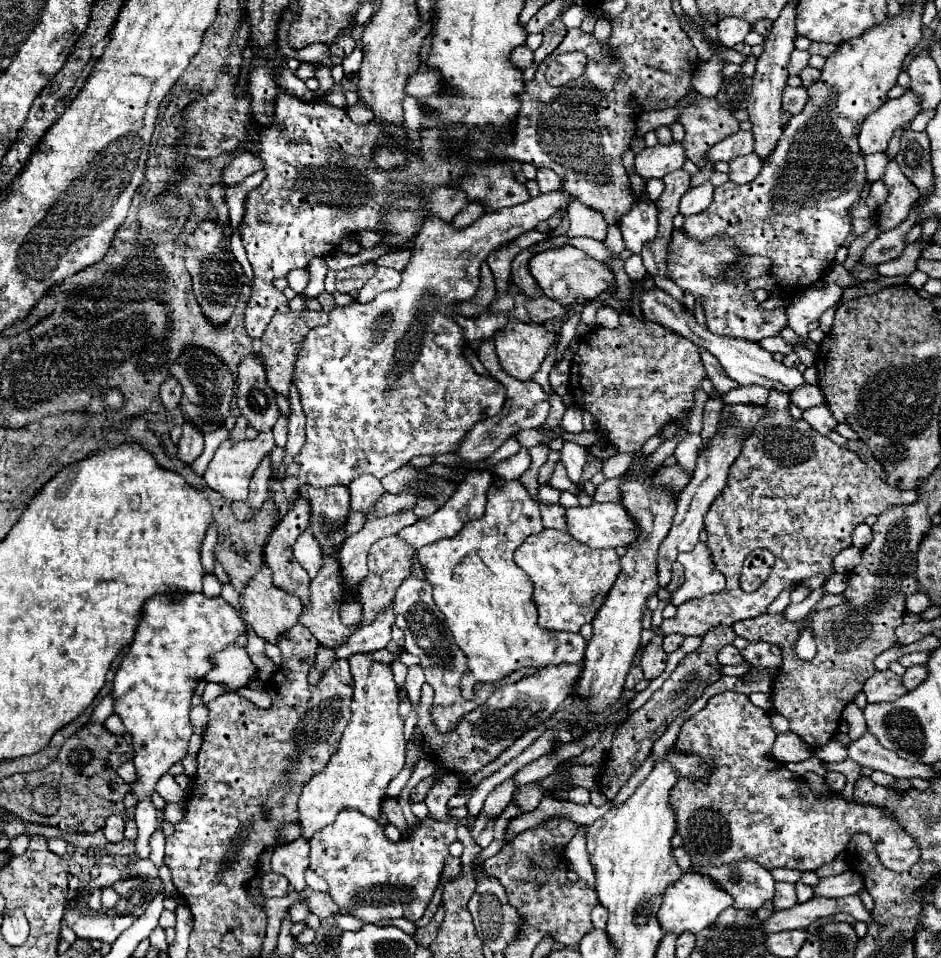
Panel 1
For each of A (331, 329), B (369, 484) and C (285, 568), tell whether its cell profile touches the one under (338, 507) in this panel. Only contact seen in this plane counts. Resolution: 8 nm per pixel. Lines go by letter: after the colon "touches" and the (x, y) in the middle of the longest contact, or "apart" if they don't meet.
A: touches (320, 486)
B: touches (349, 496)
C: touches (309, 506)

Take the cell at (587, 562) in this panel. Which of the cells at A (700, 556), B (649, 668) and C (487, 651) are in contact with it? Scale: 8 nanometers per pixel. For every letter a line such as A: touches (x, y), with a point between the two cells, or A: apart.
A: apart
B: apart
C: touches (532, 589)

